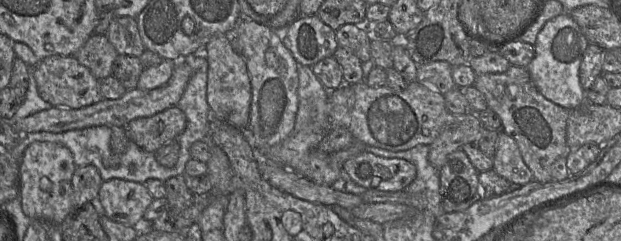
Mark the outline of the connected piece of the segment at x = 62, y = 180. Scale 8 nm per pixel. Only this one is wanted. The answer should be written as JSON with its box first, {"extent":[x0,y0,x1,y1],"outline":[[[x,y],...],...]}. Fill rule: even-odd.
{"extent":[19,141,76,225],"outline":[[[36,141],[26,148],[19,168],[19,196],[24,214],[31,220],[60,225],[73,210],[72,177],[76,165],[71,151],[59,143]]]}

